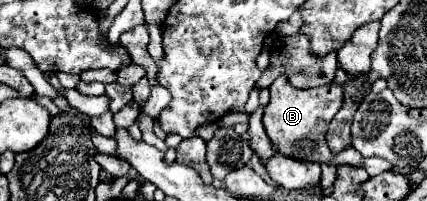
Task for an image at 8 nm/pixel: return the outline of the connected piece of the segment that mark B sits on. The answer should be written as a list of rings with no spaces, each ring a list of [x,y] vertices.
[[[280,75],[270,85],[270,103],[264,107],[264,129],[274,145],[276,151],[280,151],[286,157],[294,157],[300,161],[316,161],[334,166],[348,164],[364,167],[368,175],[380,175],[384,171],[392,171],[392,163],[380,157],[362,157],[354,147],[344,149],[337,156],[330,153],[328,147],[320,147],[324,141],[324,135],[328,131],[328,123],[336,115],[336,111],[342,105],[342,87],[340,85],[324,85],[316,89],[296,89],[290,85],[290,81]]]

